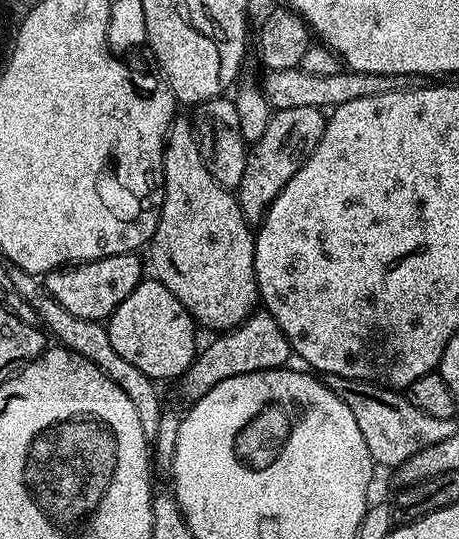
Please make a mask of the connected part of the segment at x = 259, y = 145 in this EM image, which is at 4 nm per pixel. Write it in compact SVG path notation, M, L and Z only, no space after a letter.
M318 107L282 109L273 114L272 120L266 125L266 133L262 133L262 137L258 137L258 141L248 147L246 173L242 173L242 181L234 191L236 202L240 204L245 219L263 219L265 211L278 197L286 181L290 181L290 177L298 173L308 152L318 145L325 122L325 112Z

